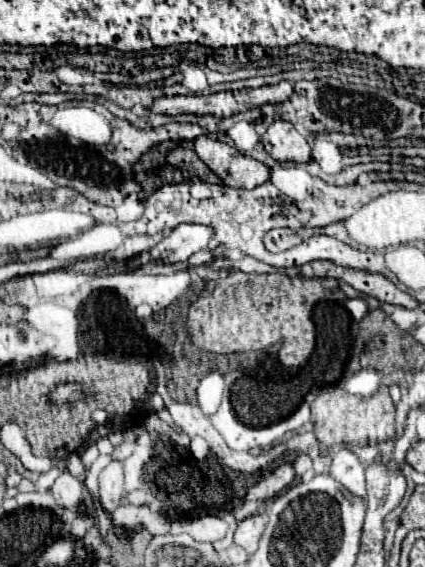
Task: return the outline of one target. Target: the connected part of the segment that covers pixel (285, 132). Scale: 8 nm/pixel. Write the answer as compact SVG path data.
M285 120L273 122L261 136L261 142L265 146L265 152L279 162L285 162L285 160L309 162L311 160L311 148L307 140L295 130L291 122L285 122Z

